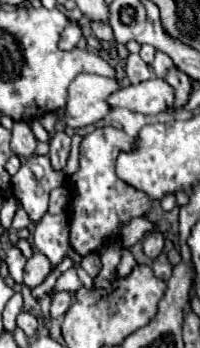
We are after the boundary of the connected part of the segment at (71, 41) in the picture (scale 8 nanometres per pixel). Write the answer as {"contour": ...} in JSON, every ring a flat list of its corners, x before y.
{"contour":[[71,22,71,24,61,32,59,48,61,48,61,50,73,50,73,48,77,46,79,38,81,38,81,30,79,30,79,26,77,26,77,24,73,24,73,22]]}

